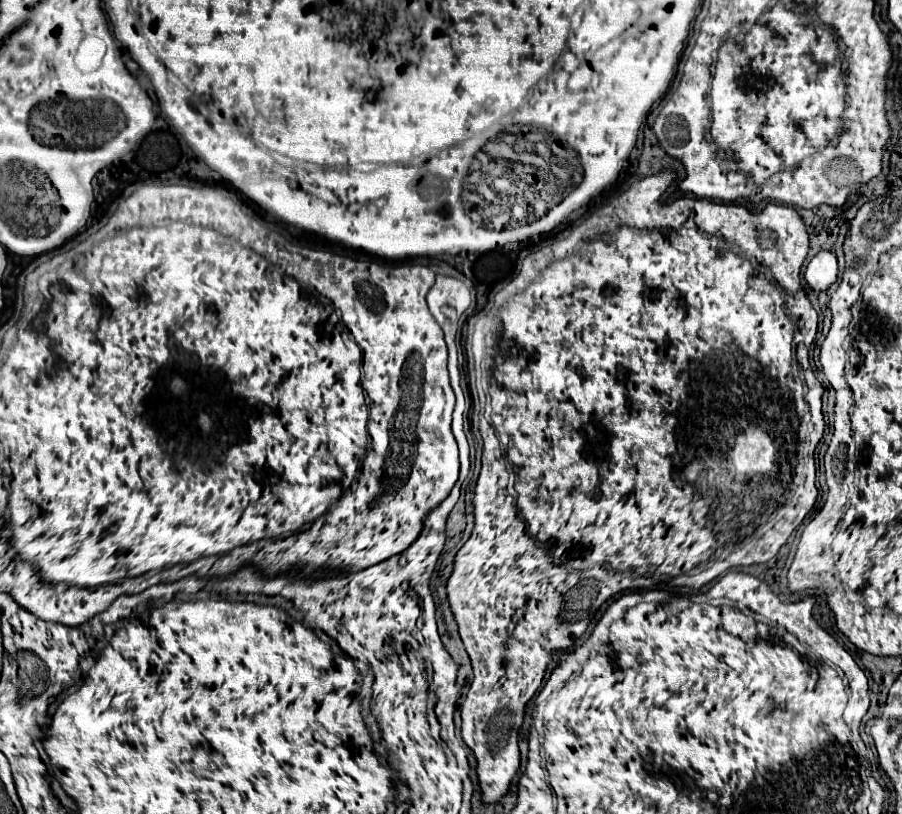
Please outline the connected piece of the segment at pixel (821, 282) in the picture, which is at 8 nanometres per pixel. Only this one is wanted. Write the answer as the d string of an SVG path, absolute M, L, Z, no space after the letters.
M831 251L817 253L805 271L807 285L813 291L821 293L827 291L835 283L835 279L837 279L837 257Z

